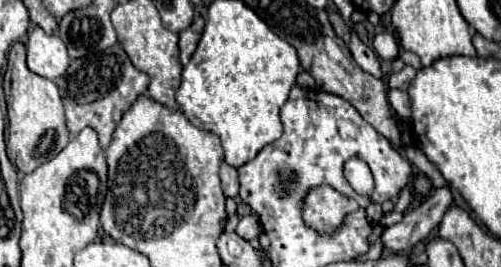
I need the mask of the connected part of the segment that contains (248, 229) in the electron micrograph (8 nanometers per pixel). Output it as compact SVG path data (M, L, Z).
M249 214L249 216L243 216L241 218L241 222L239 222L239 226L237 226L237 234L239 236L243 236L243 238L247 238L247 240L251 240L251 238L257 238L259 234L261 234L261 222L259 222L259 218L255 218L255 214Z

